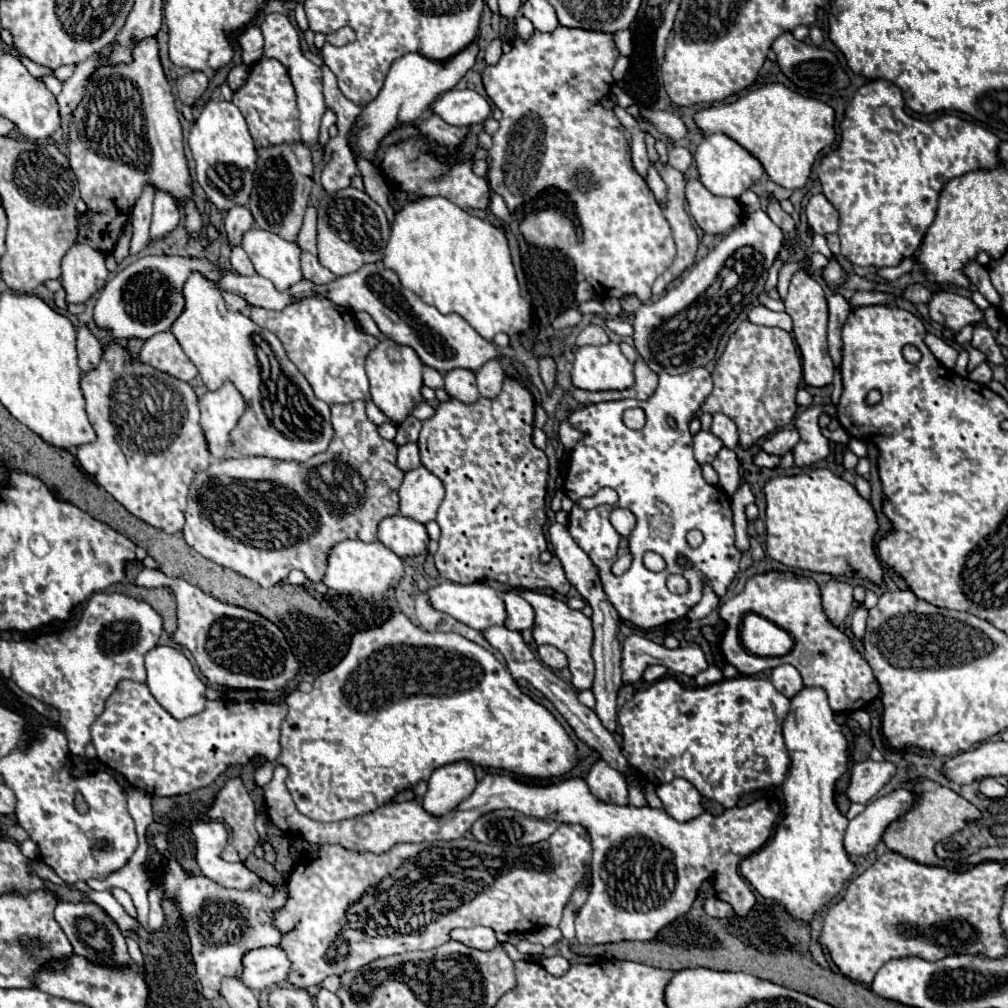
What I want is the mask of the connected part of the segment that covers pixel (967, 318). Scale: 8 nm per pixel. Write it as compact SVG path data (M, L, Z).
M937 291L929 301L929 315L943 327L959 331L965 325L975 325L983 321L983 311L967 297L951 291Z

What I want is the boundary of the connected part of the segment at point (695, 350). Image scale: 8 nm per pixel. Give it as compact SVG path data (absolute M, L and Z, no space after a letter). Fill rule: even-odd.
M763 209L749 213L739 225L735 225L699 263L695 263L683 281L669 289L661 299L653 305L639 305L635 311L635 349L647 361L647 365L655 373L687 373L693 367L705 367L715 359L717 345L727 331L727 327L737 319L737 315L751 303L755 303L755 295L759 295L767 281L767 271L773 265L779 247L783 243L783 231L775 225ZM733 257L733 271L741 277L741 281L729 289L721 291L723 283L715 283L719 273L725 269L727 259Z

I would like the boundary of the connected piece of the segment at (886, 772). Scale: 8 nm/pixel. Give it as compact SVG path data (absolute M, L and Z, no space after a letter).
M863 761L863 763L855 763L851 769L851 779L849 779L849 787L845 791L847 799L851 803L867 803L871 801L879 789L889 783L889 779L895 775L895 765L889 761Z

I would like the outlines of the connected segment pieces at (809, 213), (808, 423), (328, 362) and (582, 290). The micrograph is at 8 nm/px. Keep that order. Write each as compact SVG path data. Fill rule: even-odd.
M823 195L811 197L809 205L806 206L805 214L807 221L811 221L811 225L817 234L825 236L829 233L837 233L839 217L837 217L833 205Z
M819 403L819 405L805 409L803 413L799 413L795 417L795 427L799 429L801 439L793 447L793 455L795 455L795 465L799 465L799 467L817 463L817 461L825 459L831 451L829 439L821 433L821 429L817 425L817 417L821 413L837 413L837 411L835 411L835 405L831 405L831 403Z
M311 297L281 311L255 307L251 319L281 339L291 363L295 363L295 367L309 381L317 399L327 405L335 405L371 397L365 375L365 357L379 341L373 335L363 333L355 321L345 321L343 311L331 301Z
M579 281L575 289L575 299L578 303L589 301L593 297L593 287L587 281Z

